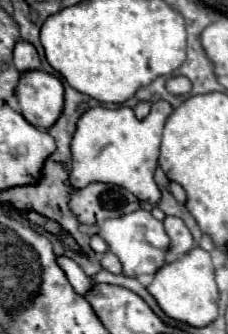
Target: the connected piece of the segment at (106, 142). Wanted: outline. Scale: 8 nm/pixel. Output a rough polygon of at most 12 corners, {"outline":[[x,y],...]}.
{"outline":[[91,107],[71,139],[69,183],[101,181],[157,205],[161,129],[145,119]]}

